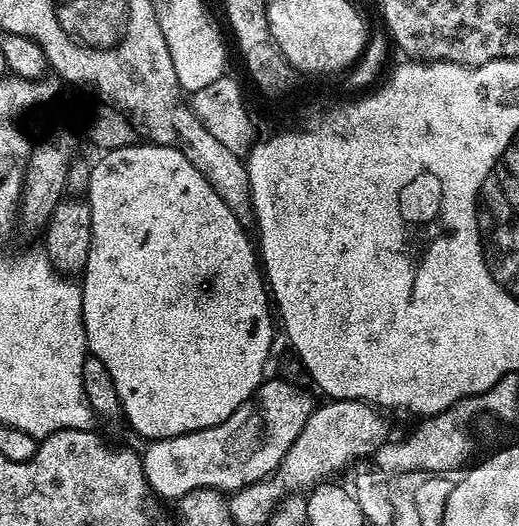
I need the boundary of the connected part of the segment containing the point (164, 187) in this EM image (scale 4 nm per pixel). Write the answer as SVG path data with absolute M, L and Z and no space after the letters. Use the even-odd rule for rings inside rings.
M130 144L106 151L101 157L103 159L91 170L91 179L87 182L87 194L85 193L85 201L91 205L91 247L81 271L81 289L83 327L90 357L101 360L109 376L113 376L113 388L117 388L122 417L127 417L128 424L141 437L154 440L181 436L193 430L204 430L229 420L229 416L233 416L233 412L241 408L241 404L248 402L258 386L264 382L268 373L267 357L271 354L271 341L275 338L275 330L277 334L277 326L273 321L273 306L269 301L269 287L261 262L252 239L250 242L243 231L244 223L228 208L225 200L217 196L209 180L205 180L205 176L201 176L201 172L197 172L197 168L193 168L193 164L185 160L181 152L177 152L177 148L154 144L139 145L143 146Z

